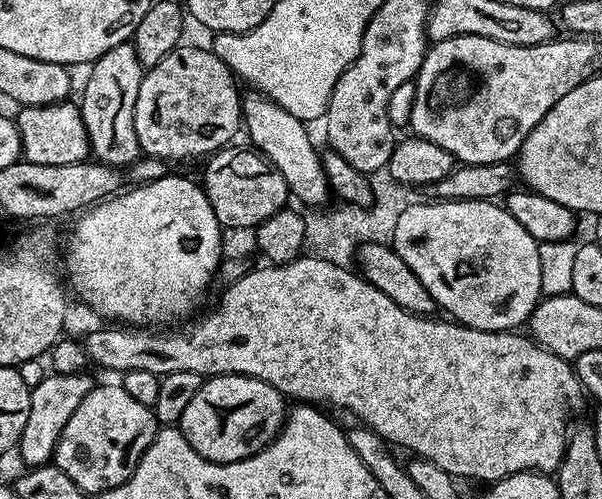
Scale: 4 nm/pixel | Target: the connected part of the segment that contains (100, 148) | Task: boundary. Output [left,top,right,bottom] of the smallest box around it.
[78,41,145,168]

